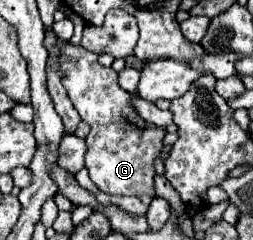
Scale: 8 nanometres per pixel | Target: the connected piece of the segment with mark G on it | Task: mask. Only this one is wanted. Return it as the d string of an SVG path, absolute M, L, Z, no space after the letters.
M62 40L58 42L58 48L62 48L62 56L58 56L62 84L80 118L90 126L90 134L86 138L86 168L92 182L106 194L154 198L154 162L164 150L166 130L146 124L146 120L138 116L138 110L132 104L134 94L118 86L116 70L104 68L98 62L98 54Z

